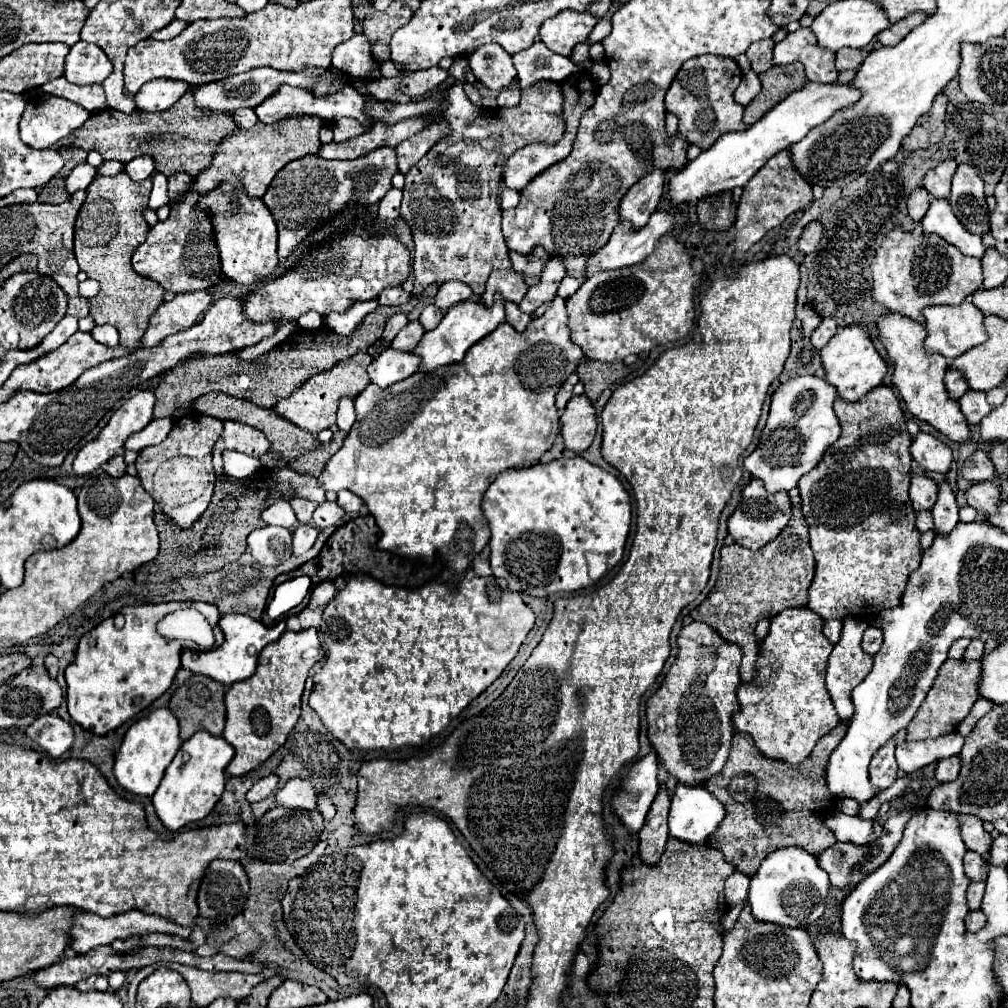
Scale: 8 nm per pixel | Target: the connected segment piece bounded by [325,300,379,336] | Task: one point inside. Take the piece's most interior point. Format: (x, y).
(344, 324)

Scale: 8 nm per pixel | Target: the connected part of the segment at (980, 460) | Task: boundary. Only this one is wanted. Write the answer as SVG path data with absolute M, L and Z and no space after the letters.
M977 450L973 456L969 456L963 464L961 474L969 482L984 482L992 480L996 476L994 465L989 455L982 450Z

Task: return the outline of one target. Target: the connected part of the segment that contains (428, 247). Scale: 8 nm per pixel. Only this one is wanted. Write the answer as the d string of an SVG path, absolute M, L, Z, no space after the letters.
M539 80L521 92L521 102L515 108L479 108L469 102L459 82L449 88L449 112L437 116L451 124L451 134L439 140L411 170L405 174L401 216L411 226L415 240L413 276L421 286L435 282L459 280L471 286L475 296L485 292L489 272L495 268L511 268L509 248L501 234L499 194L503 182L503 166L513 152L527 144L557 144L565 132L563 92L559 82Z

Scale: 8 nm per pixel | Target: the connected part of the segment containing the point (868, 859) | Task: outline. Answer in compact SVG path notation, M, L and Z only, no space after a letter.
M899 812L897 816L889 818L889 820L883 824L883 834L881 834L875 842L865 844L865 846L835 842L831 848L827 848L825 852L821 852L821 854L817 856L817 858L819 858L819 866L829 874L831 886L833 886L833 888L847 888L847 886L849 886L849 880L851 880L851 876L853 876L853 872L855 872L857 868L859 868L861 876L867 876L867 874L875 872L875 870L891 856L891 852L893 852L895 846L899 844L907 820L909 820L909 814L907 814L907 812Z

